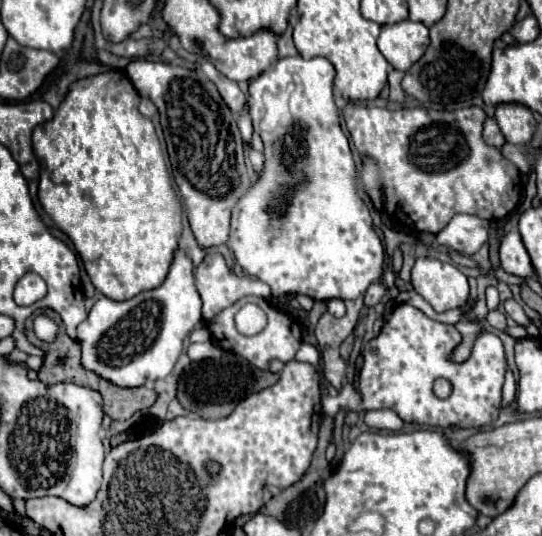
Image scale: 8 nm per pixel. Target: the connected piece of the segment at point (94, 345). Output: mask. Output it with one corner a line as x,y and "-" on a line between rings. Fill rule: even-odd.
177,250
171,270
159,288
123,302
99,296
87,320
77,328
83,368
103,376
103,380
111,380
119,388
137,388
165,378
173,370
185,338
201,322
201,298
191,270
185,250

